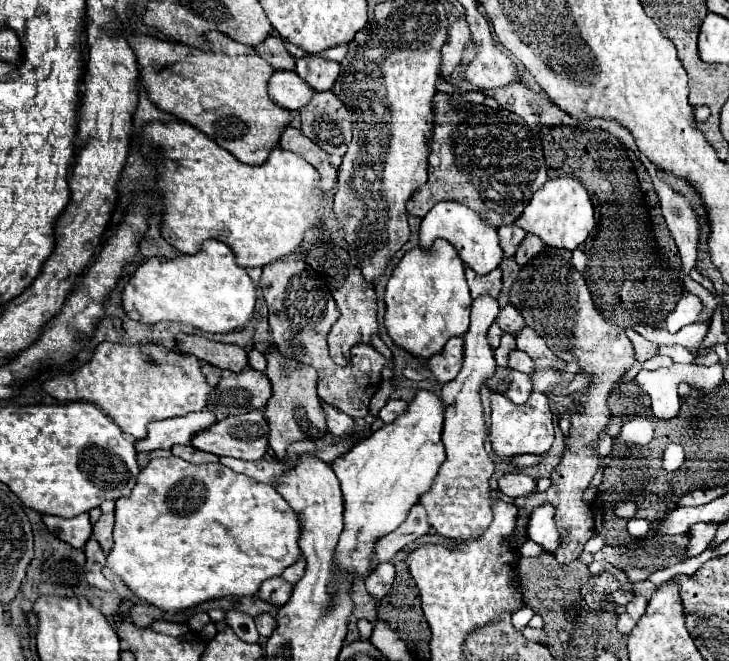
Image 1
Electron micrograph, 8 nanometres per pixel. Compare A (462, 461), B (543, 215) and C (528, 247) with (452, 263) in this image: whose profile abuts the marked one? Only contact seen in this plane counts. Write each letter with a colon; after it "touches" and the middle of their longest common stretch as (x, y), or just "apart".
A: touches (469, 318)
B: apart
C: apart

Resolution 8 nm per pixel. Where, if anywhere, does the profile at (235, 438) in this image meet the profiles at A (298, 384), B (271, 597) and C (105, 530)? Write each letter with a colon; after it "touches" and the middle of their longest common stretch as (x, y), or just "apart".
A: touches (268, 426)
B: apart
C: apart

